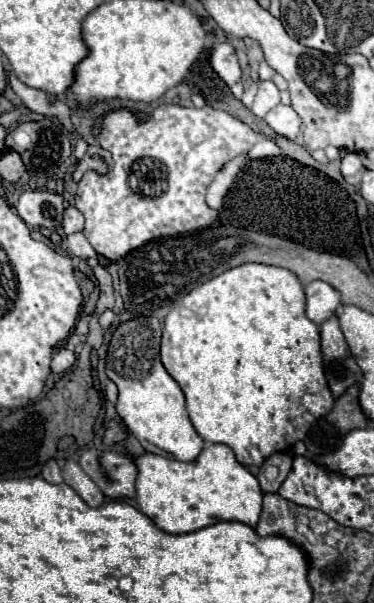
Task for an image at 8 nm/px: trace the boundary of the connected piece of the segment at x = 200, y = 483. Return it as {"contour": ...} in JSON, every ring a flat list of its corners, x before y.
{"contour":[[207,444,193,462,179,462,155,454,135,458,139,466,137,476,137,504,163,532,187,534,211,526,219,520,237,520,251,528,257,526,263,508,263,490,259,480,243,468,229,446]]}

